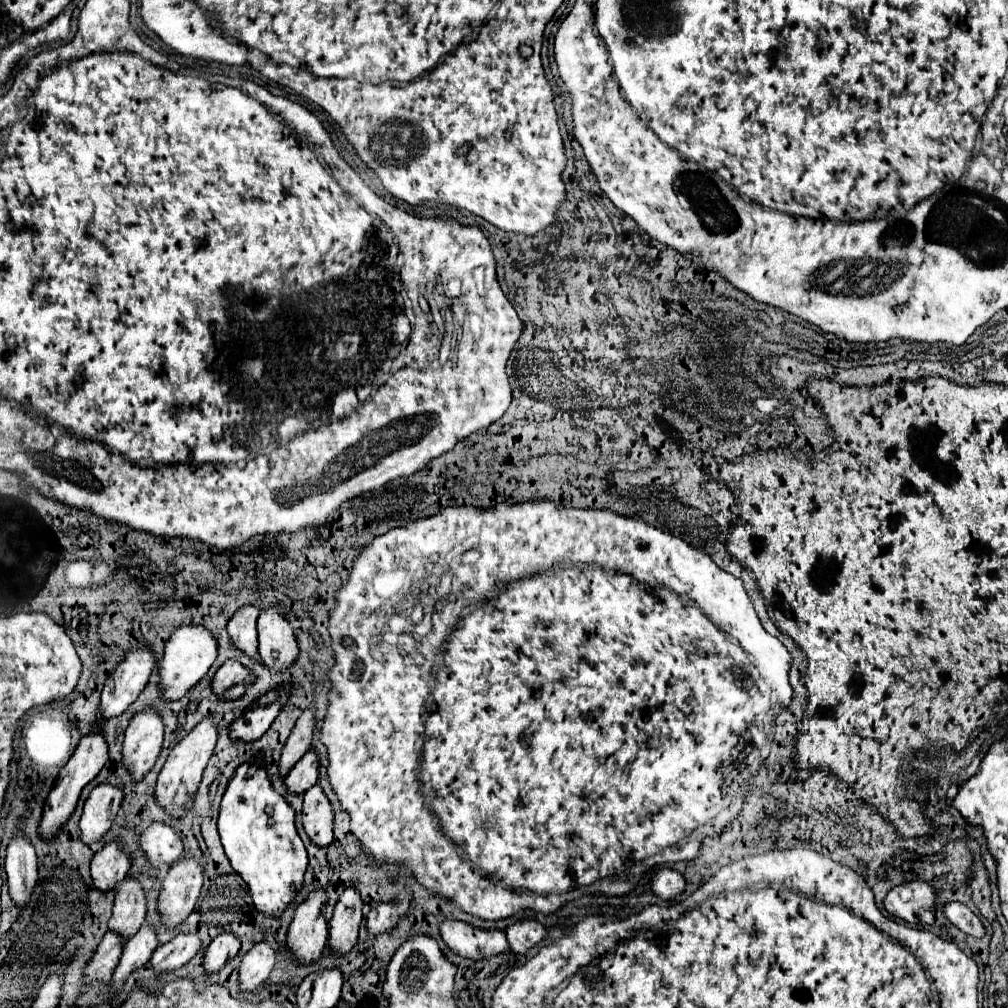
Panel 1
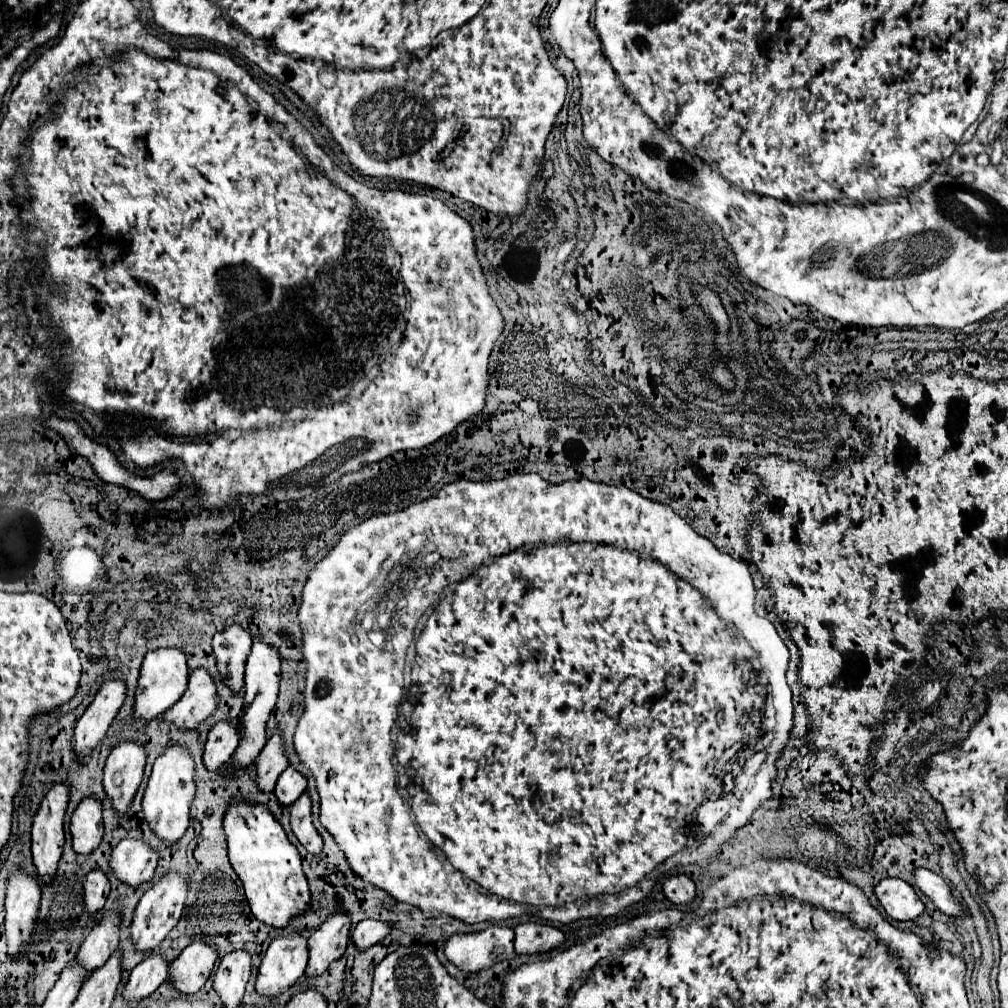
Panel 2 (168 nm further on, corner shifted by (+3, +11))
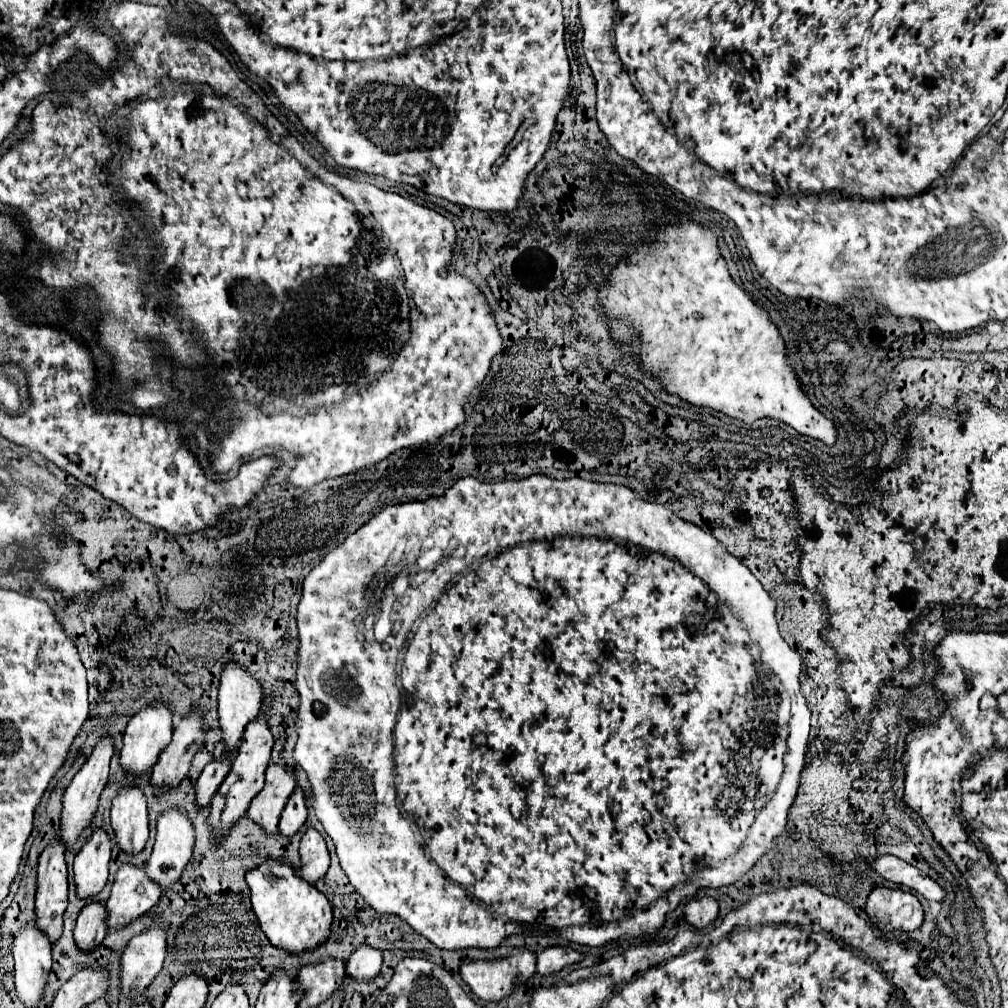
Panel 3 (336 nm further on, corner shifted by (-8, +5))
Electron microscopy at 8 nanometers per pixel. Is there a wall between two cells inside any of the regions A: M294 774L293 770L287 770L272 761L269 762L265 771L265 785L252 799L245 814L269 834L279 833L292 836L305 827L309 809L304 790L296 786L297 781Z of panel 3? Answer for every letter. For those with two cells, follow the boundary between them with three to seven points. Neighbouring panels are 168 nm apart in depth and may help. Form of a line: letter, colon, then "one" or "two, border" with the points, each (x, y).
A: two, border (296, 786), (281, 810), (277, 824), (278, 832)

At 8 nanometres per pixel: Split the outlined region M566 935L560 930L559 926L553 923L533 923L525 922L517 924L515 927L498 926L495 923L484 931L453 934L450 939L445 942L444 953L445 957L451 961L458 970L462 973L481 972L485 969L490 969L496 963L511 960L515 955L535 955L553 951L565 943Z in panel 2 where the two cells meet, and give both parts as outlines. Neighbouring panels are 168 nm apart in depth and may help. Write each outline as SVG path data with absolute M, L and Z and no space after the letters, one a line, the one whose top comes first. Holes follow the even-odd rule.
M521 922L513 928L516 955L547 953L566 941L566 935L553 923Z
M495 923L484 931L453 934L445 942L444 953L462 973L476 974L515 957L514 928Z

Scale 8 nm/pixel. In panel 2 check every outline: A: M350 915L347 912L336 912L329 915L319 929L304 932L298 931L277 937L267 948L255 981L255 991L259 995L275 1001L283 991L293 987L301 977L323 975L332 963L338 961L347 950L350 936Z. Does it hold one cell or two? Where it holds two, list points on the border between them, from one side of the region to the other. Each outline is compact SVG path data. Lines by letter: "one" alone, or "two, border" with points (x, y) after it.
A: two, border (309, 933), (307, 935), (307, 964), (304, 975)

